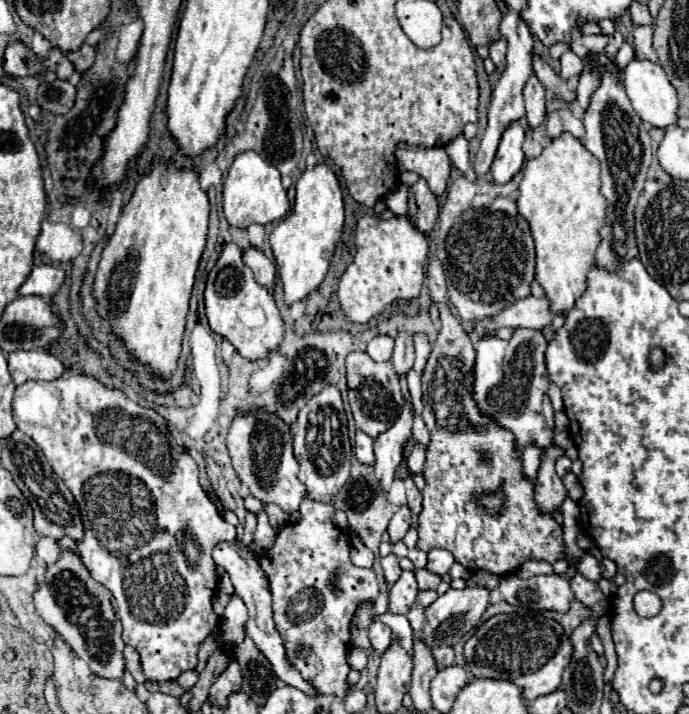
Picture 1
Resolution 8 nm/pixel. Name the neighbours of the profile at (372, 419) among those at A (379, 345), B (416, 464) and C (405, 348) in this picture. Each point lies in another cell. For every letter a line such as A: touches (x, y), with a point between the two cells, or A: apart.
A: touches (374, 360)
B: apart
C: touches (393, 367)

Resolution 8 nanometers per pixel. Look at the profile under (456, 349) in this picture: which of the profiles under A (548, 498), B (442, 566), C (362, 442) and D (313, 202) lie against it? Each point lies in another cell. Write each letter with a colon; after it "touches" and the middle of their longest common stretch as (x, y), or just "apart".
A: touches (536, 502)
B: touches (444, 549)
C: apart
D: apart

